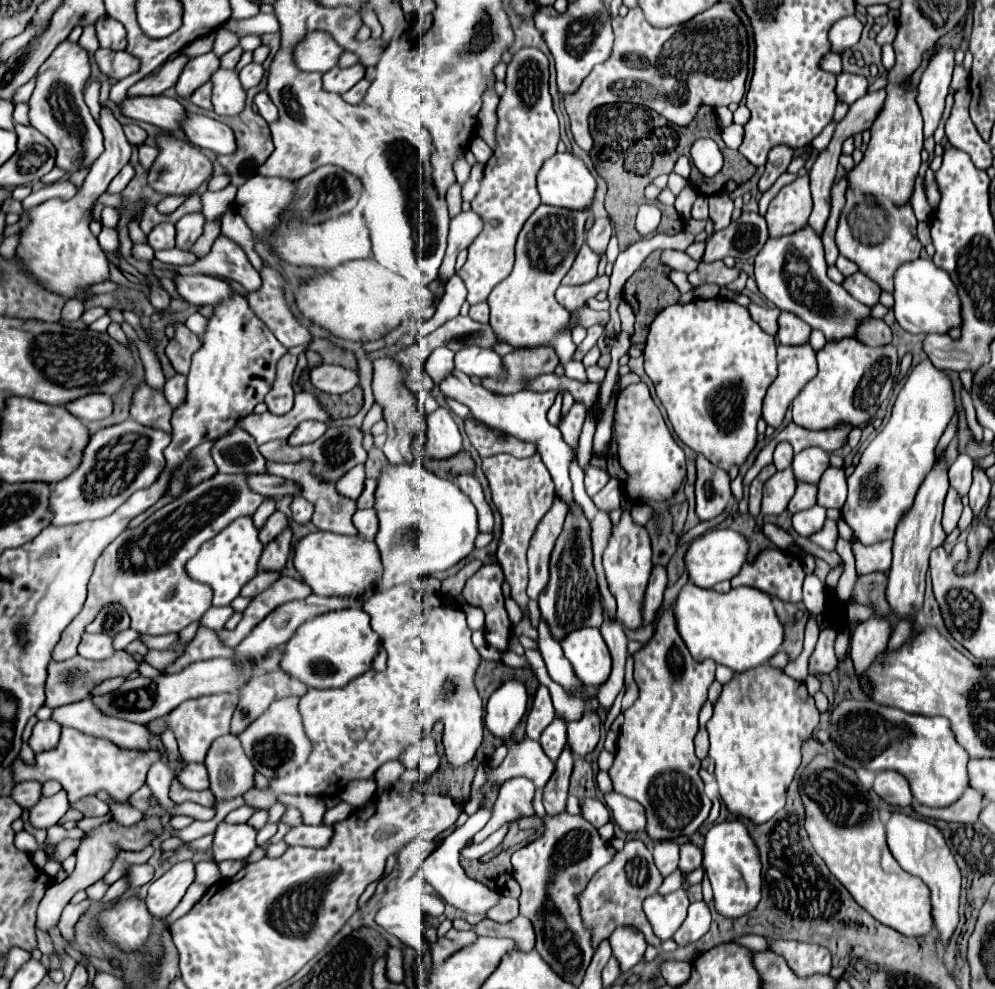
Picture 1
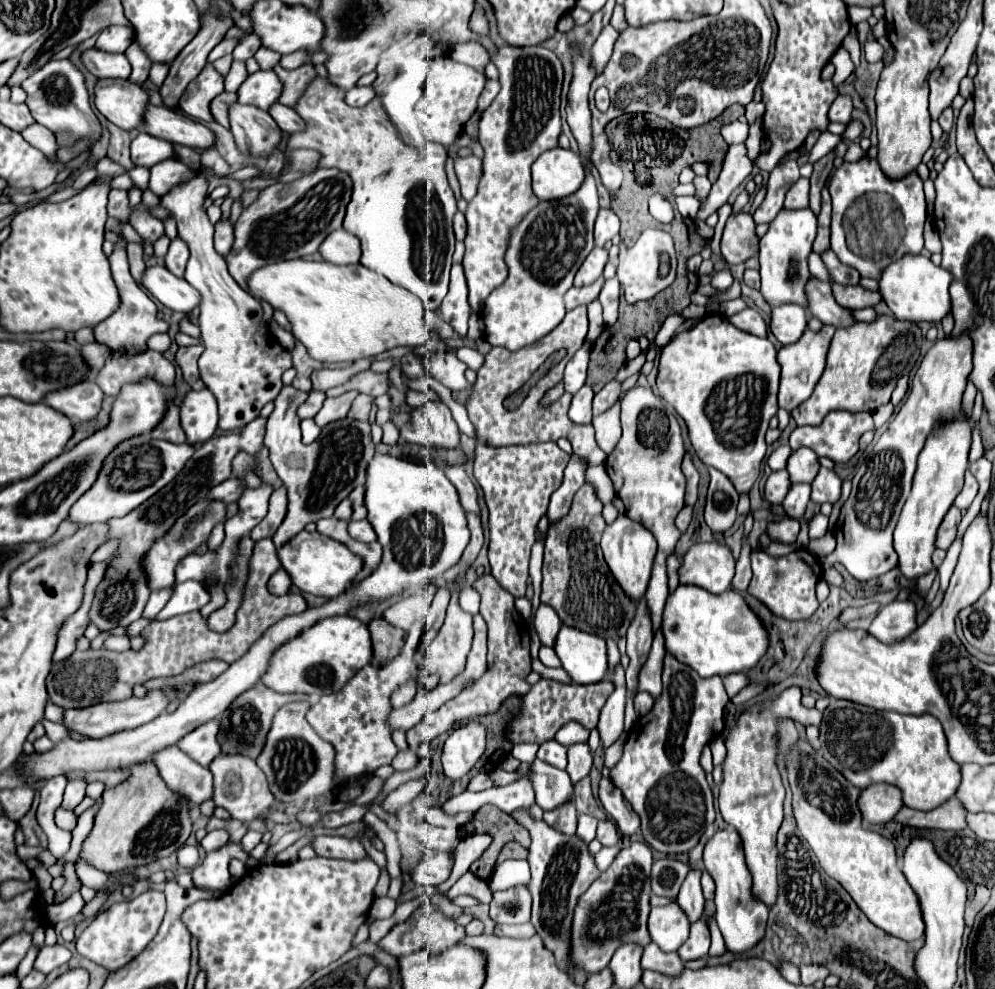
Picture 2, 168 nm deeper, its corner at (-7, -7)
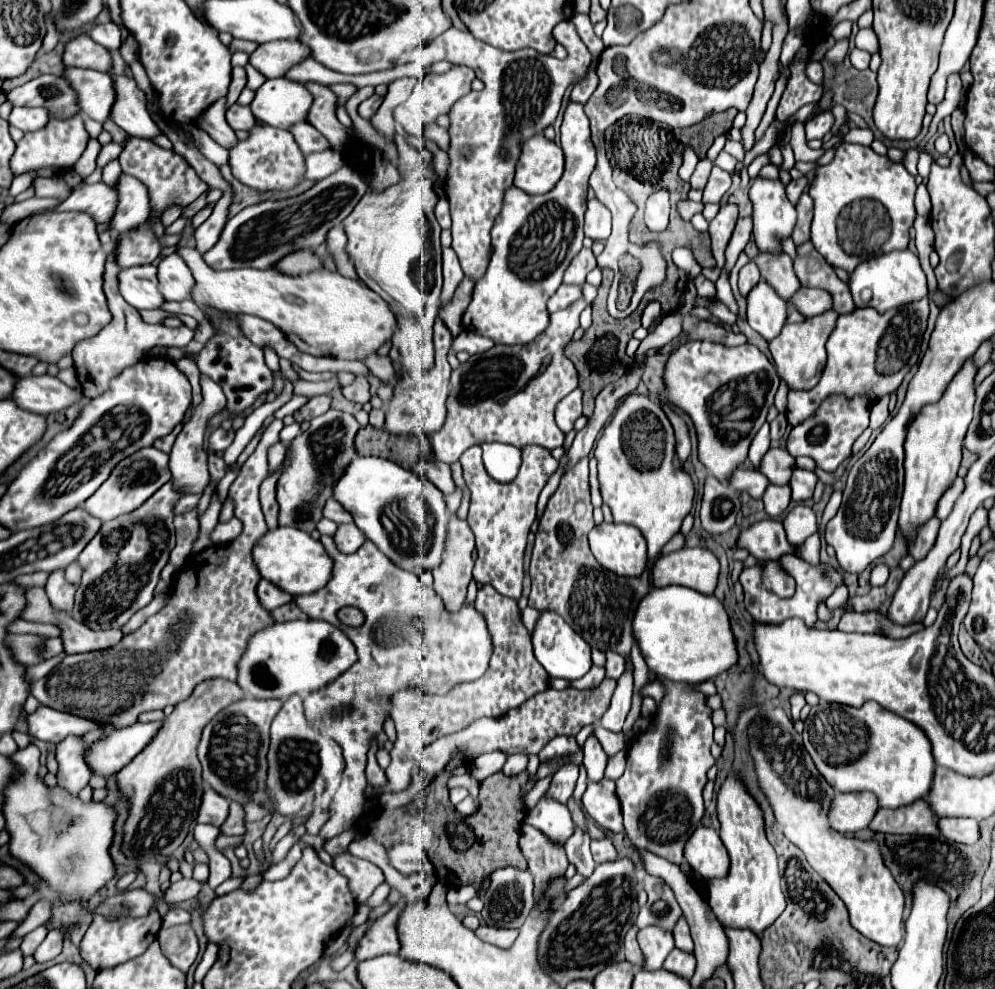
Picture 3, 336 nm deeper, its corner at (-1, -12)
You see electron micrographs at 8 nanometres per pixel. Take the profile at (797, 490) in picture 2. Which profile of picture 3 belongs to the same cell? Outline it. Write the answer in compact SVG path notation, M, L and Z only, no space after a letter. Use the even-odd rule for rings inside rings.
M771 484L769 490L765 492L763 504L765 504L765 512L771 518L781 516L789 508L789 504L791 504L791 488L789 486L773 486Z

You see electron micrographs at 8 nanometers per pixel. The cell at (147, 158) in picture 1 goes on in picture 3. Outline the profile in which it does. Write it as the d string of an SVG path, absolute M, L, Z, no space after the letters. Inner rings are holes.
M169 204L169 206L163 210L163 214L161 214L161 222L163 222L163 226L169 226L169 224L175 222L179 216L181 216L181 206Z

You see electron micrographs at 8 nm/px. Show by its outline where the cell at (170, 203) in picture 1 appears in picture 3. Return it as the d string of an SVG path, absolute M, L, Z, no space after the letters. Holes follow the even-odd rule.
M183 242L177 244L177 254L185 260L185 264L191 268L193 278L197 282L195 292L191 294L193 300L203 306L217 306L219 310L233 312L233 314L251 314L259 316L271 324L275 324L289 342L293 342L301 352L317 356L317 358L339 358L339 360L365 360L369 354L375 354L385 342L393 340L393 334L399 326L397 316L393 314L391 306L371 288L367 288L361 280L351 280L341 276L339 272L331 272L325 268L307 272L307 274L285 274L277 268L239 268L239 270L227 270L227 272L217 272L211 270L201 254L197 254L195 248L185 246Z

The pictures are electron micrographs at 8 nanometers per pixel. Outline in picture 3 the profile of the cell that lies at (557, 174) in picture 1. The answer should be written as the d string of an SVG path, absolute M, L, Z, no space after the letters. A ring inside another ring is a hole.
M543 134L525 142L513 184L527 194L547 194L565 172L563 150Z

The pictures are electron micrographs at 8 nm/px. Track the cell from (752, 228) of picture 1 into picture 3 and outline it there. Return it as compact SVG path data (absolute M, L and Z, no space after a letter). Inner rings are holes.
M725 204L725 206L721 206L719 214L709 224L709 234L711 234L711 242L713 242L711 246L713 246L713 256L717 260L717 268L725 266L725 248L735 230L735 222L737 222L737 206Z

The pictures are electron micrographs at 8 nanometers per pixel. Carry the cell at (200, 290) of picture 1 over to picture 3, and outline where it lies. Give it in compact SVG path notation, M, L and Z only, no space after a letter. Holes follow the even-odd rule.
M155 264L121 270L119 290L121 290L121 296L137 310L153 310L165 304L165 298L157 286L157 266Z

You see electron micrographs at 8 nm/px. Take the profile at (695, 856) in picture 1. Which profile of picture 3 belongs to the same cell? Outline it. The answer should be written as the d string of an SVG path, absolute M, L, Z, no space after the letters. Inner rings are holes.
M681 916L673 928L673 936L675 936L675 946L681 950L693 950L693 940L689 934L689 924L685 922L685 918Z

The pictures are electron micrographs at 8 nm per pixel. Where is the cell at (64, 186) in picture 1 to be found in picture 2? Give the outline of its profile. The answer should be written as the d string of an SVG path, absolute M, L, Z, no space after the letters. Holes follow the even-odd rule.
M85 169L85 171L75 179L73 187L75 187L77 191L81 191L81 189L83 189L83 187L87 187L95 177L97 177L97 171L95 171L95 169Z

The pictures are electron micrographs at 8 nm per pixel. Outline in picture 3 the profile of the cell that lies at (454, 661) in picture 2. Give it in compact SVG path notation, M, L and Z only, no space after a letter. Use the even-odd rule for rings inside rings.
M451 516L449 520L449 542L445 562L433 570L433 590L443 598L447 612L457 612L467 594L467 586L473 580L471 552L475 548L475 536L467 520Z

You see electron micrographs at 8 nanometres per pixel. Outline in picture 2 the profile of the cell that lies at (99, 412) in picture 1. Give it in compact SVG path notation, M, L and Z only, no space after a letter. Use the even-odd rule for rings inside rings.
M81 381L79 385L71 385L71 389L59 389L59 393L47 393L43 397L45 405L79 421L93 419L101 409L101 401L103 391L95 381Z

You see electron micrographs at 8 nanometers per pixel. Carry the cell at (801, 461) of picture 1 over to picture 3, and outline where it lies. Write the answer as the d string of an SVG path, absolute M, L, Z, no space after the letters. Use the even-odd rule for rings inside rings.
M769 448L761 462L761 472L769 478L771 484L789 484L795 470L795 458L783 448Z

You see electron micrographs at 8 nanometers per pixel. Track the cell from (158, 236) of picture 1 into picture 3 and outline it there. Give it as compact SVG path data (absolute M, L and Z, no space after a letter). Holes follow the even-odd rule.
M123 174L117 184L117 192L119 192L119 206L113 214L111 222L113 230L117 230L119 234L139 230L147 222L151 210L147 188L141 186L137 178Z

